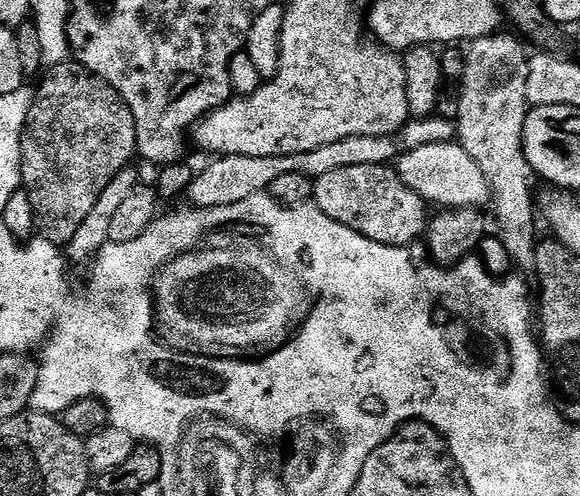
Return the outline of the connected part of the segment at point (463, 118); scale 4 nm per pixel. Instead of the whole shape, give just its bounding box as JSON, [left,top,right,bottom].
[455,30,539,270]

